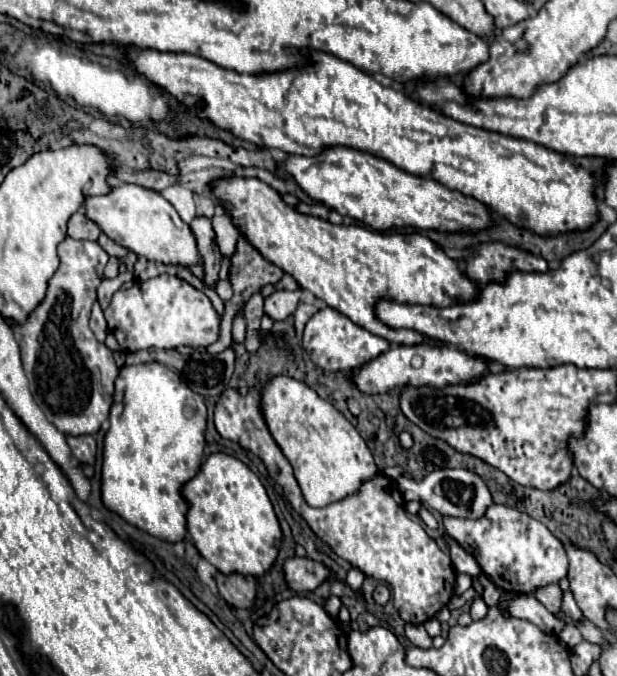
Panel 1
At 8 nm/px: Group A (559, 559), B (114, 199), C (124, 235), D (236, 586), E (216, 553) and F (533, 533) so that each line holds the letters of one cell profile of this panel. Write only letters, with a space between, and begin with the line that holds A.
A F
B C
D
E

